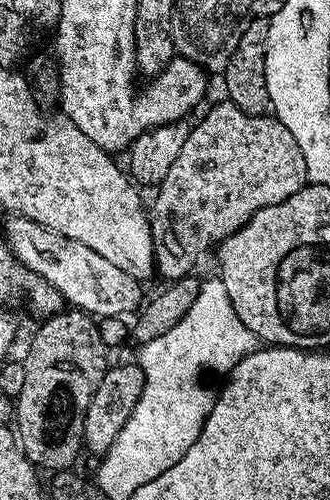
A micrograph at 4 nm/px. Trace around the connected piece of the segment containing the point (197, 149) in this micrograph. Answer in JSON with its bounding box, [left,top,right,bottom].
[149,100,307,280]

